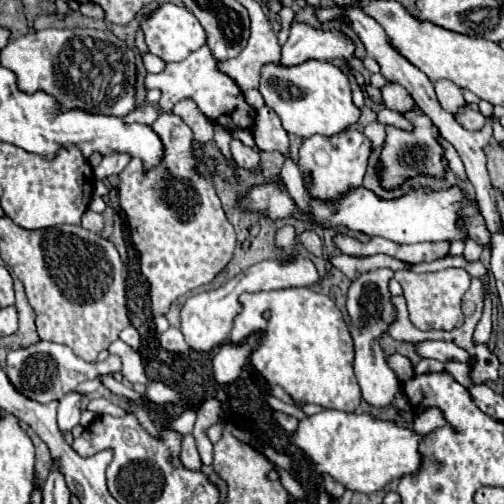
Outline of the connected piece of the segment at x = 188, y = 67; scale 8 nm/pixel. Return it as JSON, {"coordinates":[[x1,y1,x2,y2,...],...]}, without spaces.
{"coordinates":[[203,45,201,49,191,53,185,61,165,63,165,69,161,73,147,73,145,89,161,91,161,99,159,99,161,111,171,111,173,105,181,99,193,99,197,103,197,107,201,109,201,113,211,123,217,123,217,125,225,127,227,131,233,131,233,129,251,131,253,129,255,109,251,109,251,105,247,105,243,91,237,87,237,83,217,69,217,61,213,59,207,45]]}

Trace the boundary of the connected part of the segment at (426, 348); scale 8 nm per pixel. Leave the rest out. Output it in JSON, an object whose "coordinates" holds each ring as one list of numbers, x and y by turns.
{"coordinates":[[423,341,417,345,417,353,421,357,431,357,437,361,469,361,469,353,455,345,453,341]]}

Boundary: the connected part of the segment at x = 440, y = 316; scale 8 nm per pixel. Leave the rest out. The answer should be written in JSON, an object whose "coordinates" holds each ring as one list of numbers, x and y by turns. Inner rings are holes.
{"coordinates":[[409,269,397,271,395,279,403,287,403,297,407,301,407,311,411,323,421,329,439,329,439,331,453,331,463,325,463,311,461,299,469,289,469,273,465,269,443,269,437,273,413,273]]}

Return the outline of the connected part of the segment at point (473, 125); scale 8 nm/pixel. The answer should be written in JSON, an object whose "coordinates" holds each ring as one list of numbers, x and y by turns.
{"coordinates":[[461,107,457,113,455,113,455,119,459,121,459,125,463,125,465,129,471,129,471,131,479,131,485,127,485,115,481,115,479,111,473,111,473,109,467,109,467,107]]}

